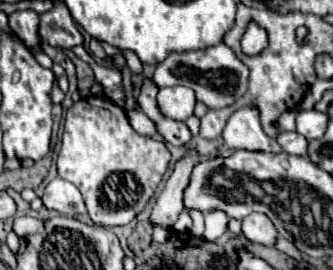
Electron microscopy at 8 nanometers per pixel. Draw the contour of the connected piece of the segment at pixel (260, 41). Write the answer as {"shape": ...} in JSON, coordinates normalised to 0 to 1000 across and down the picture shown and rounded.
{"shape":[[[748,85],[742,115],[736,115],[736,130],[730,130],[730,152],[724,152],[730,189],[736,189],[742,204],[772,204],[796,167],[802,167],[802,130],[796,130],[796,115],[790,115],[778,93]]]}

